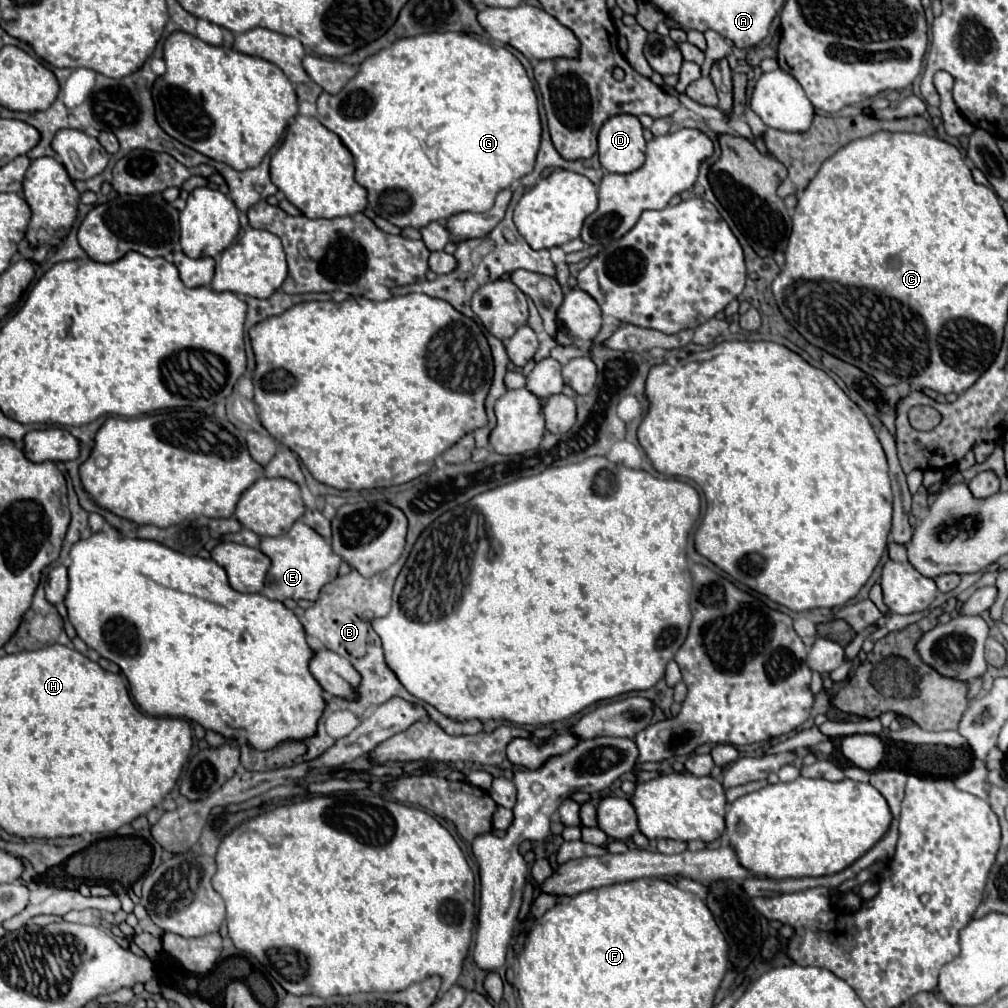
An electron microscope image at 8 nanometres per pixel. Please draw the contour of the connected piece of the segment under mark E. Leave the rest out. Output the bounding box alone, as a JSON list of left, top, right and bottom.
[260,520,342,600]

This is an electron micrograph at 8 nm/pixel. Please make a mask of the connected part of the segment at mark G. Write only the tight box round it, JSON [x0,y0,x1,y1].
[318,32,540,228]

